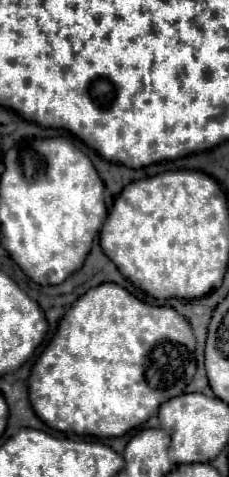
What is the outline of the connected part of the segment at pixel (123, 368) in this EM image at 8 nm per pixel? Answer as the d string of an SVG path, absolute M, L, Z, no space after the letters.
M101 283L97 287L91 287L85 295L81 295L69 307L69 311L61 317L57 333L53 335L51 343L45 347L41 357L31 367L31 375L29 375L29 399L31 399L31 405L35 409L35 413L39 415L39 419L43 423L47 423L51 429L57 429L57 431L63 431L63 433L75 433L75 435L121 437L121 435L129 433L131 429L139 427L141 423L145 423L153 413L157 413L159 405L165 399L181 395L185 385L193 377L193 373L195 373L195 335L191 331L189 321L183 315L179 315L173 307L153 307L153 305L147 305L145 301L137 299L133 293L129 293L127 289L123 289L117 283Z

